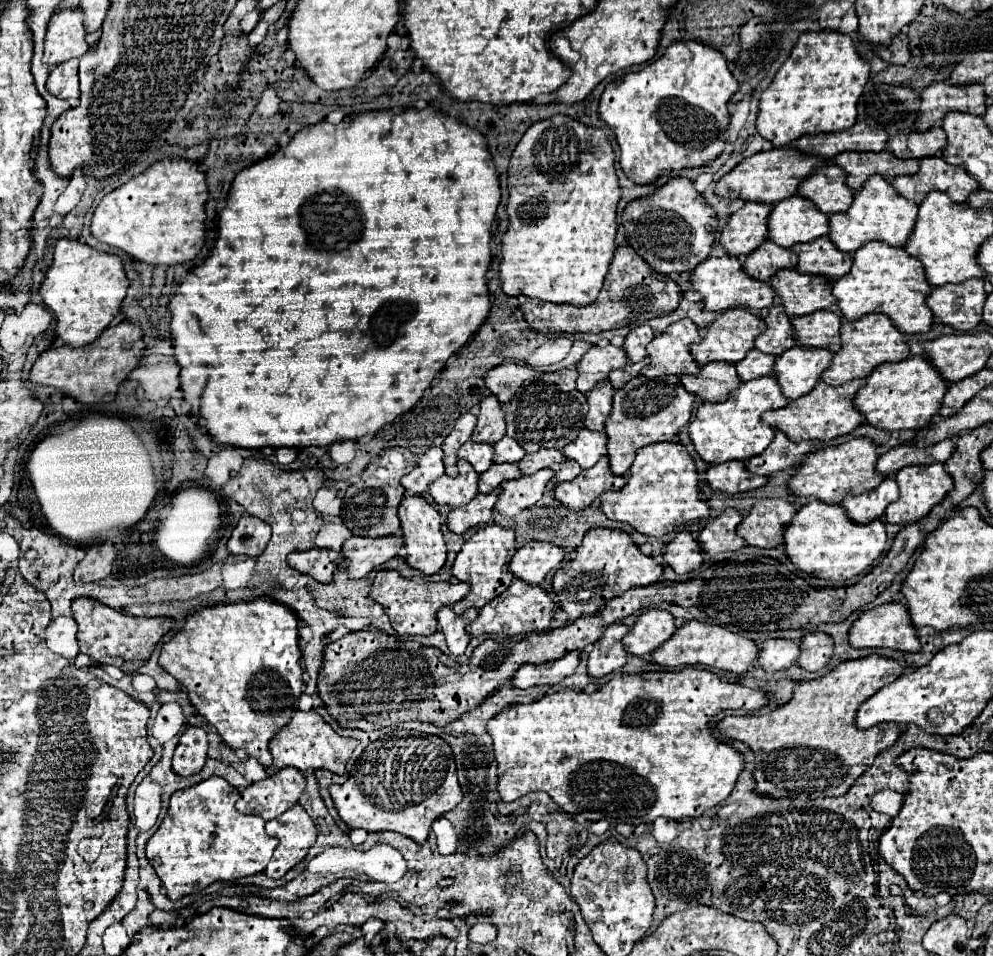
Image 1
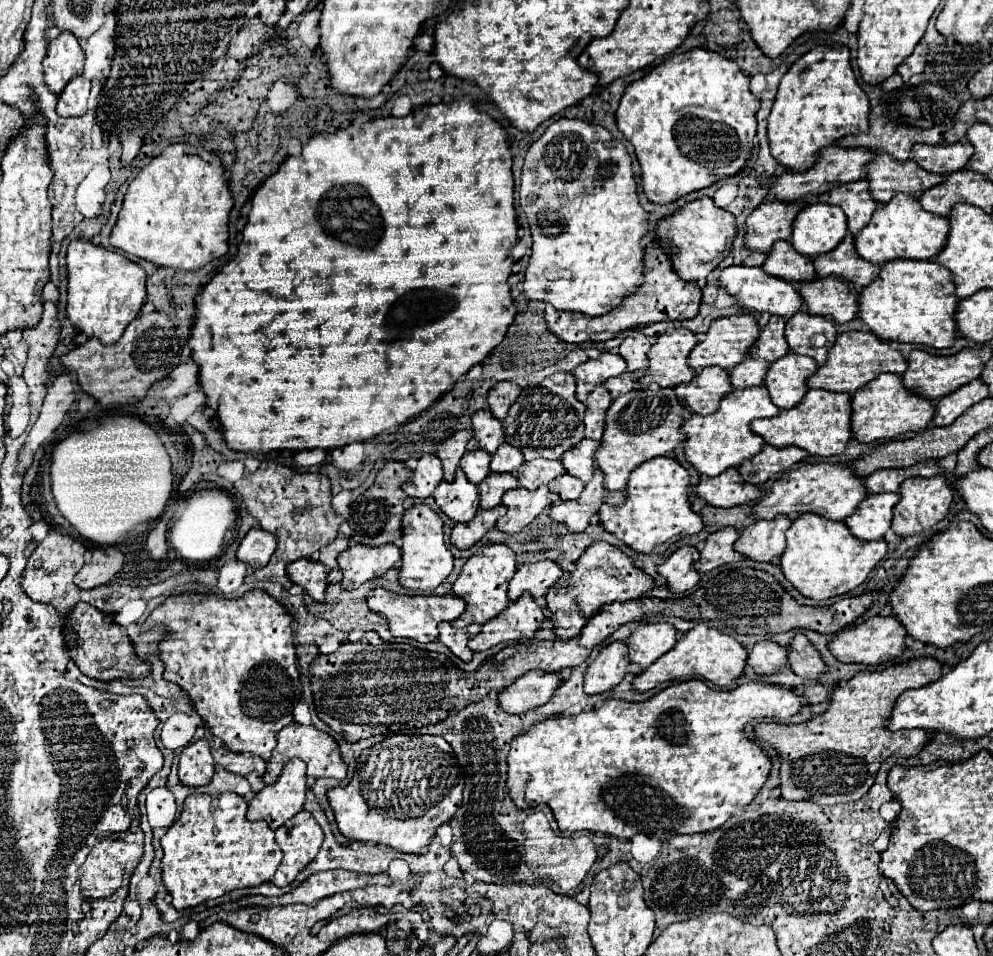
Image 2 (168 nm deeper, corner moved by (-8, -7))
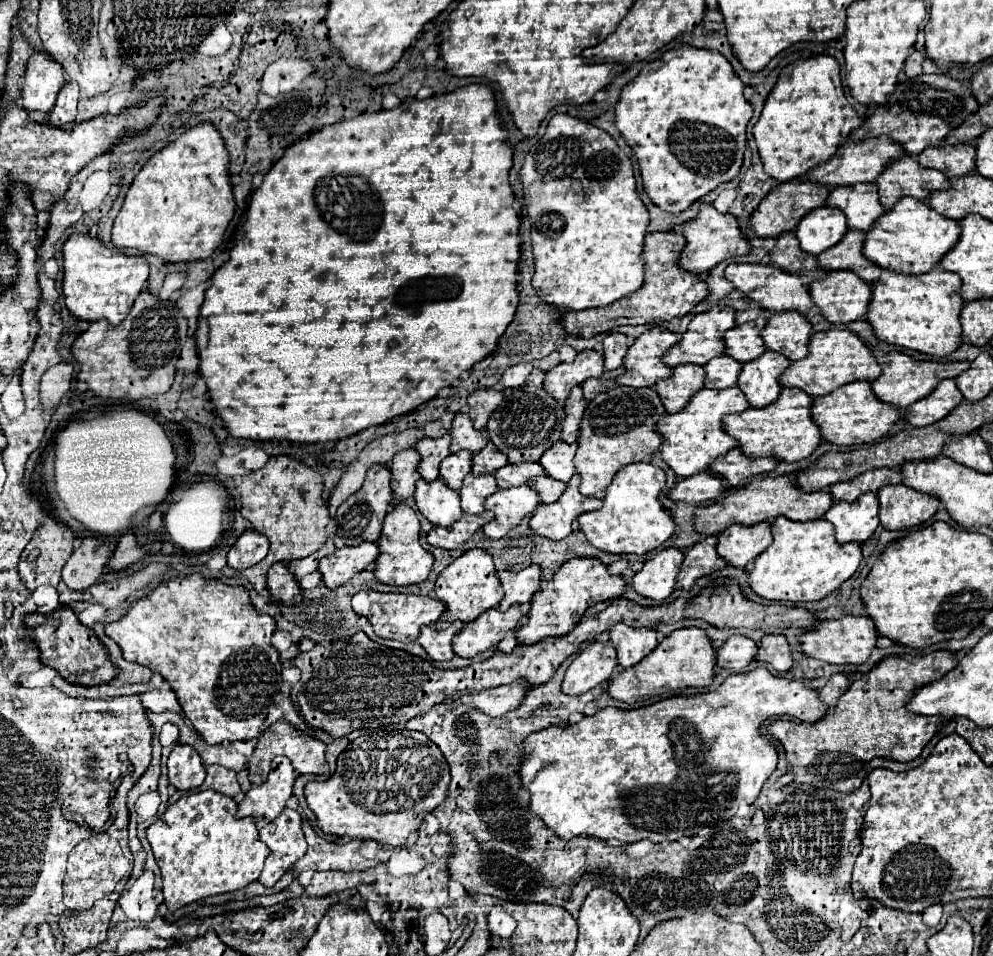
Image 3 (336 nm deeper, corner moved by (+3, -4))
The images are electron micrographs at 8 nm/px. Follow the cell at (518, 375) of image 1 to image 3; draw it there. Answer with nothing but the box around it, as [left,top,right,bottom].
[469,388,503,430]

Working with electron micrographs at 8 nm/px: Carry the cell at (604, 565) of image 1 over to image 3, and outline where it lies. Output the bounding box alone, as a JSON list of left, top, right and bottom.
[515,558,625,644]

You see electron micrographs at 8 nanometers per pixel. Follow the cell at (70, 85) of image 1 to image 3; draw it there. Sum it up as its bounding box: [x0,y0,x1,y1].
[49,82,79,128]

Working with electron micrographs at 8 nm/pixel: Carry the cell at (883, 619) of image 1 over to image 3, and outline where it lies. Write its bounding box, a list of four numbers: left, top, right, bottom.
[801,616,877,664]

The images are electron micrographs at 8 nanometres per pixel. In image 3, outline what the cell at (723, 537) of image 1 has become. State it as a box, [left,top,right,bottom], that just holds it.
[677,536,725,590]

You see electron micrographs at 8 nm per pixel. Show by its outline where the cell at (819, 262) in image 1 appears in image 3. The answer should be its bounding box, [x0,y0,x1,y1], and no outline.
[819,230,881,284]

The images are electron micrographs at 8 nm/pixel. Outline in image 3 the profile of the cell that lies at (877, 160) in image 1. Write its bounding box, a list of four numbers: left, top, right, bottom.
[877,156,951,210]

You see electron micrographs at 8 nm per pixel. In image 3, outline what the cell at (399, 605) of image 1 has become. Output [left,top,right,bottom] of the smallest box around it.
[353,590,445,642]

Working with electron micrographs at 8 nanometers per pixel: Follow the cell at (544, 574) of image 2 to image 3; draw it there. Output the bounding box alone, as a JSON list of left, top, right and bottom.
[499,566,539,612]

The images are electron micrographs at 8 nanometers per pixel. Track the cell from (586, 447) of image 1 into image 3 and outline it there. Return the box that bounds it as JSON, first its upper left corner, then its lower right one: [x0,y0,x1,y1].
[539,440,577,482]

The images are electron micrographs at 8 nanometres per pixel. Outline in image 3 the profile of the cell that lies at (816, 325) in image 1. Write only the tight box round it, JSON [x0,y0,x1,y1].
[761,312,813,360]

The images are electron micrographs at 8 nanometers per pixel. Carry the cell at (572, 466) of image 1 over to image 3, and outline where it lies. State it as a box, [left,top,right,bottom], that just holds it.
[527,474,565,504]

